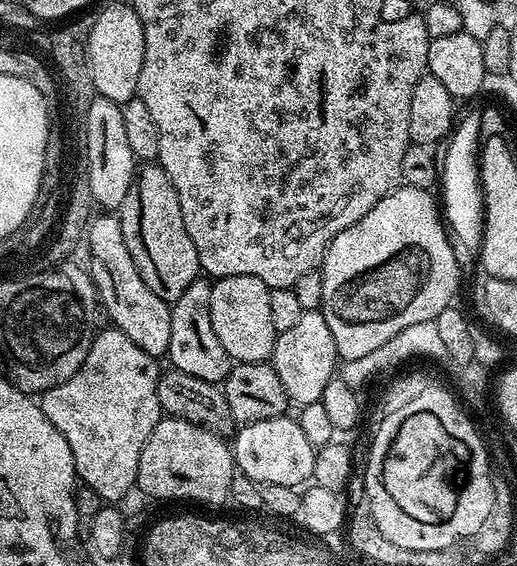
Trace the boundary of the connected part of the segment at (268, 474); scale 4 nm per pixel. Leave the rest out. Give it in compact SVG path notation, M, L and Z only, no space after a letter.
M285 414L266 418L262 422L243 425L239 429L236 441L231 441L230 447L234 457L235 467L244 476L249 476L257 485L273 484L288 488L296 488L312 480L312 471L316 461L316 449L302 434L299 419Z

